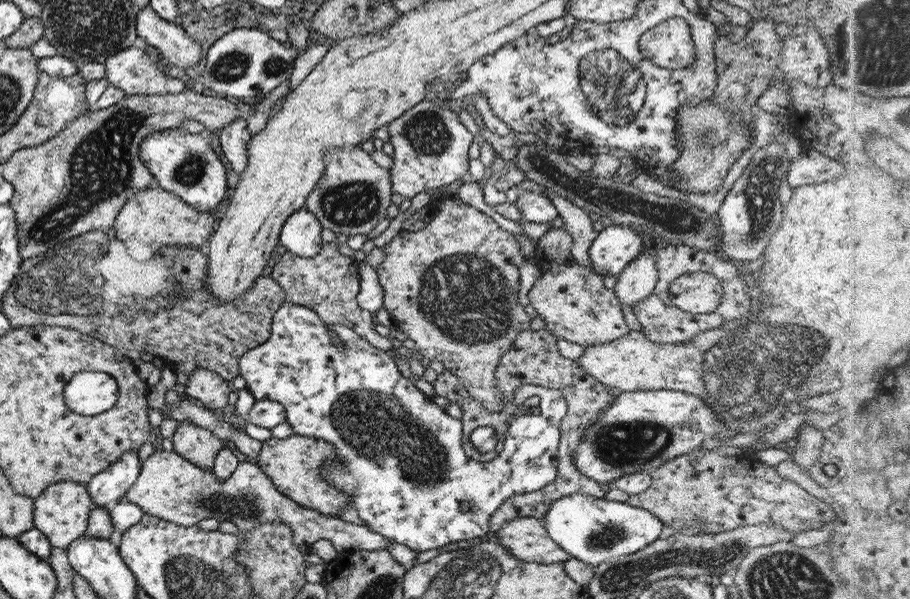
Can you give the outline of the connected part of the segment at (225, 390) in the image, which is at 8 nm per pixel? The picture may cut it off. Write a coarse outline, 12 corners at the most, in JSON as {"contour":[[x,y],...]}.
{"contour":[[215,371],[190,372],[181,394],[223,409],[231,389]]}

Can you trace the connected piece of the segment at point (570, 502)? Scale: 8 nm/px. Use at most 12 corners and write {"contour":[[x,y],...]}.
{"contour":[[579,493],[542,521],[587,566],[659,539],[662,522],[625,501]]}

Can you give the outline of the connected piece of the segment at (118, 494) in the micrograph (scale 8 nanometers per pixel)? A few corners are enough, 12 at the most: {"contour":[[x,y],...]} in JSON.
{"contour":[[125,452],[85,484],[92,506],[119,502],[140,473]]}

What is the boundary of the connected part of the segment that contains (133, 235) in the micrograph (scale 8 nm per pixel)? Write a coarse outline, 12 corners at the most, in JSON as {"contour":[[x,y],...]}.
{"contour":[[154,185],[133,194],[115,238],[203,248],[213,214]]}

